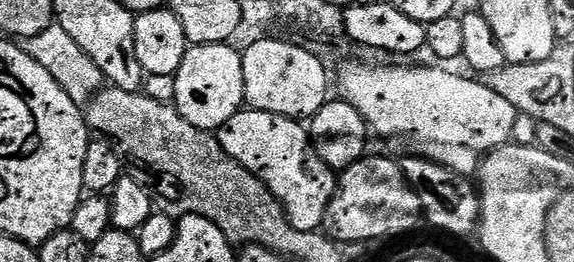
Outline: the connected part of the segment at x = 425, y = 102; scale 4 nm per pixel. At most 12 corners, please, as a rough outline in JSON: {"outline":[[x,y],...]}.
{"outline":[[433,66],[335,70],[398,155],[478,173],[517,109]]}

